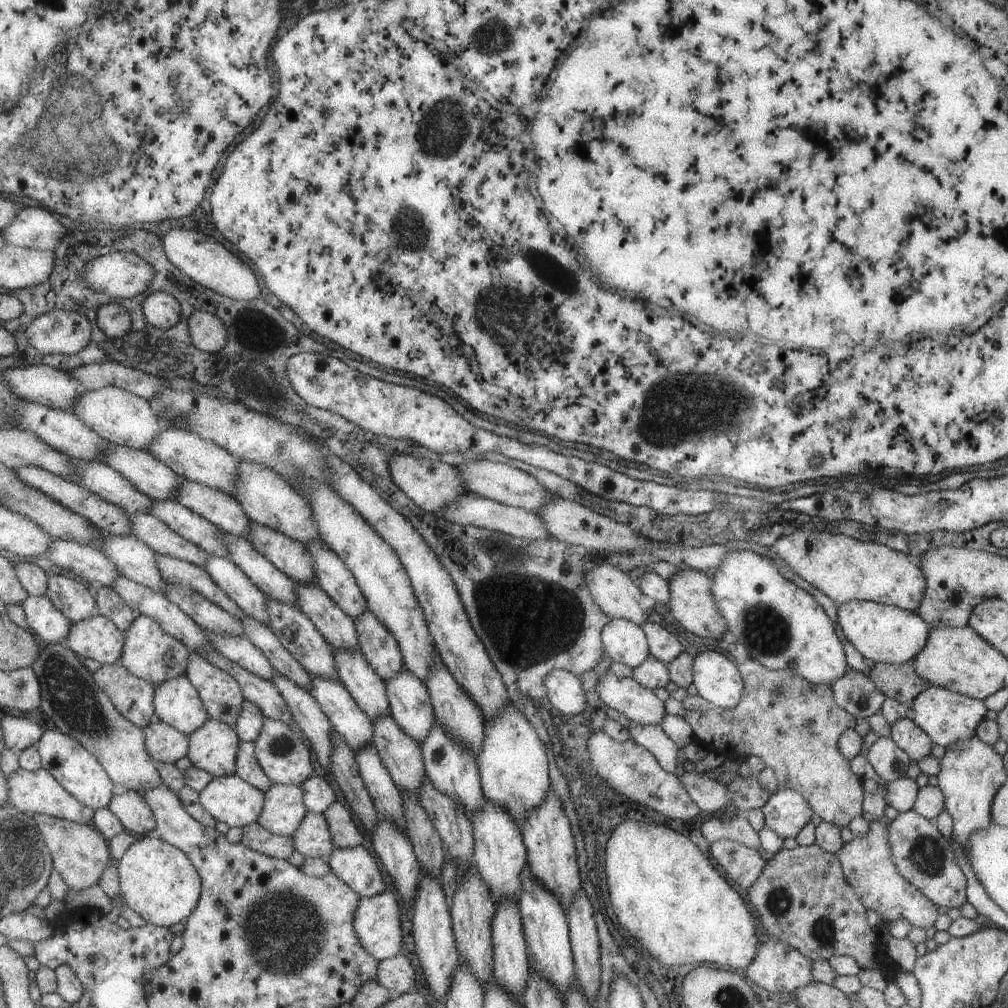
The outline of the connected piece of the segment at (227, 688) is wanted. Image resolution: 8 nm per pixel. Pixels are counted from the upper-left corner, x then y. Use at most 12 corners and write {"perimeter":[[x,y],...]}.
{"perimeter":[[196,652],[186,675],[210,716],[234,727],[239,682]]}

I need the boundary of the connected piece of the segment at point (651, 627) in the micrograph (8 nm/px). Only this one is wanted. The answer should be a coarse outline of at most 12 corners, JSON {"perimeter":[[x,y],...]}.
{"perimeter":[[646,621],[651,655],[666,666],[682,652],[677,638]]}

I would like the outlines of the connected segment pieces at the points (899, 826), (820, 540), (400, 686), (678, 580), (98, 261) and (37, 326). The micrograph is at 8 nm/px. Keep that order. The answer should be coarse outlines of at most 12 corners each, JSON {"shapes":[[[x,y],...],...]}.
{"shapes":[[[910,809],[886,828],[903,879],[937,907],[966,902],[948,840]],[[796,530],[773,550],[836,606],[916,612],[926,590],[900,551]],[[407,669],[386,684],[391,715],[425,744],[436,719],[427,684]],[[690,569],[667,582],[671,616],[701,638],[728,638],[712,576]],[[132,251],[86,263],[85,280],[112,298],[149,293],[155,267]],[[52,309],[27,328],[45,354],[77,354],[94,326],[80,311]]]}

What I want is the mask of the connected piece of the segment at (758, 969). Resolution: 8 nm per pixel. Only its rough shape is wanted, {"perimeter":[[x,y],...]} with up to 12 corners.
{"perimeter":[[768,939],[743,971],[784,995],[814,981],[812,962]]}

